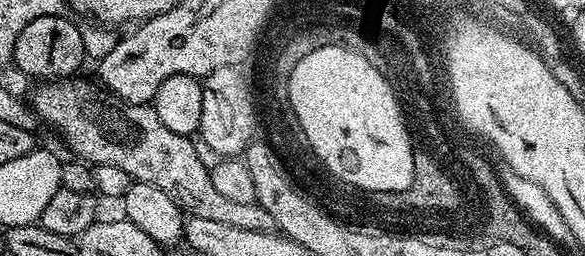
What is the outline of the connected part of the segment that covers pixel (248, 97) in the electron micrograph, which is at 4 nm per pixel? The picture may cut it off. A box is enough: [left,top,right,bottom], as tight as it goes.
[199,67,259,159]

